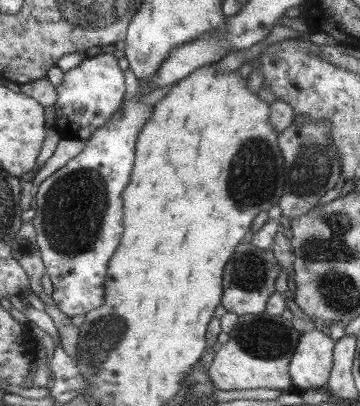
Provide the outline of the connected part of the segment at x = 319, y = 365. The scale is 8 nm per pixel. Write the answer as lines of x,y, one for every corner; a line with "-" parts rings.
305,329
301,333
289,362
289,376
296,390
325,388
330,366
333,366
332,346
334,342
318,330

